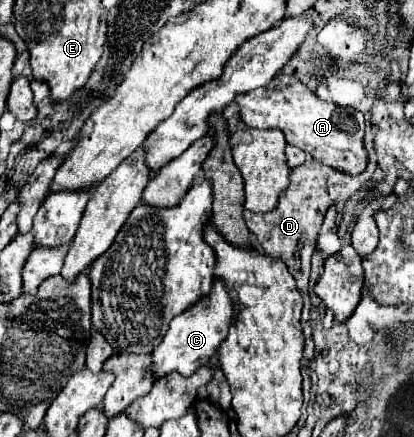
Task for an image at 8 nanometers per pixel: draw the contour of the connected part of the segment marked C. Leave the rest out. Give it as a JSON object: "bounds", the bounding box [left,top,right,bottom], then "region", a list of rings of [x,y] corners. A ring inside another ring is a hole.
{"bounds":[152,277,234,377],"region":[[[216,277],[212,281],[210,293],[204,295],[198,303],[188,307],[178,317],[174,317],[174,321],[170,323],[168,333],[164,335],[158,349],[154,349],[152,353],[152,373],[156,377],[164,377],[172,371],[192,375],[198,367],[206,365],[210,357],[218,351],[218,345],[226,339],[232,321],[234,321],[234,301],[230,301],[224,281]]]}

